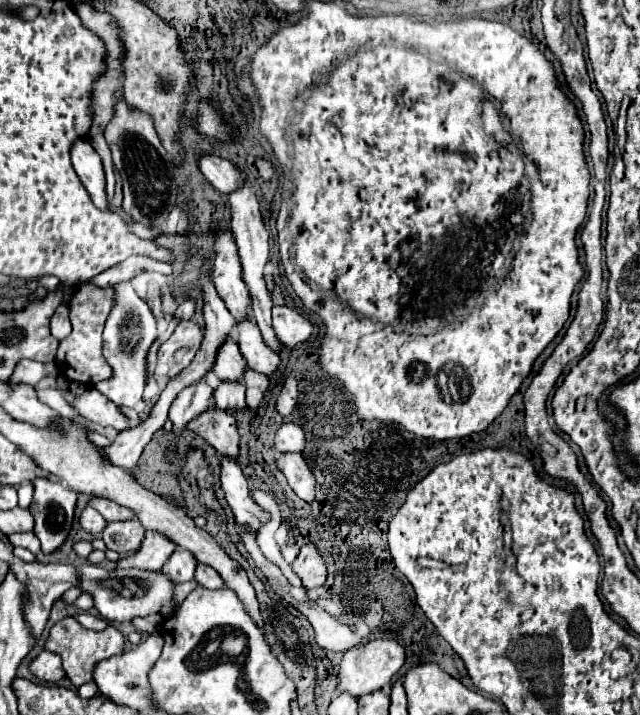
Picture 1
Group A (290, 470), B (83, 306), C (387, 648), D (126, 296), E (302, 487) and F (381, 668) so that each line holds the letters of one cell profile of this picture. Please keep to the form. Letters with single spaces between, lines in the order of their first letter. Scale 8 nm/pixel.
A E
B
C F
D

